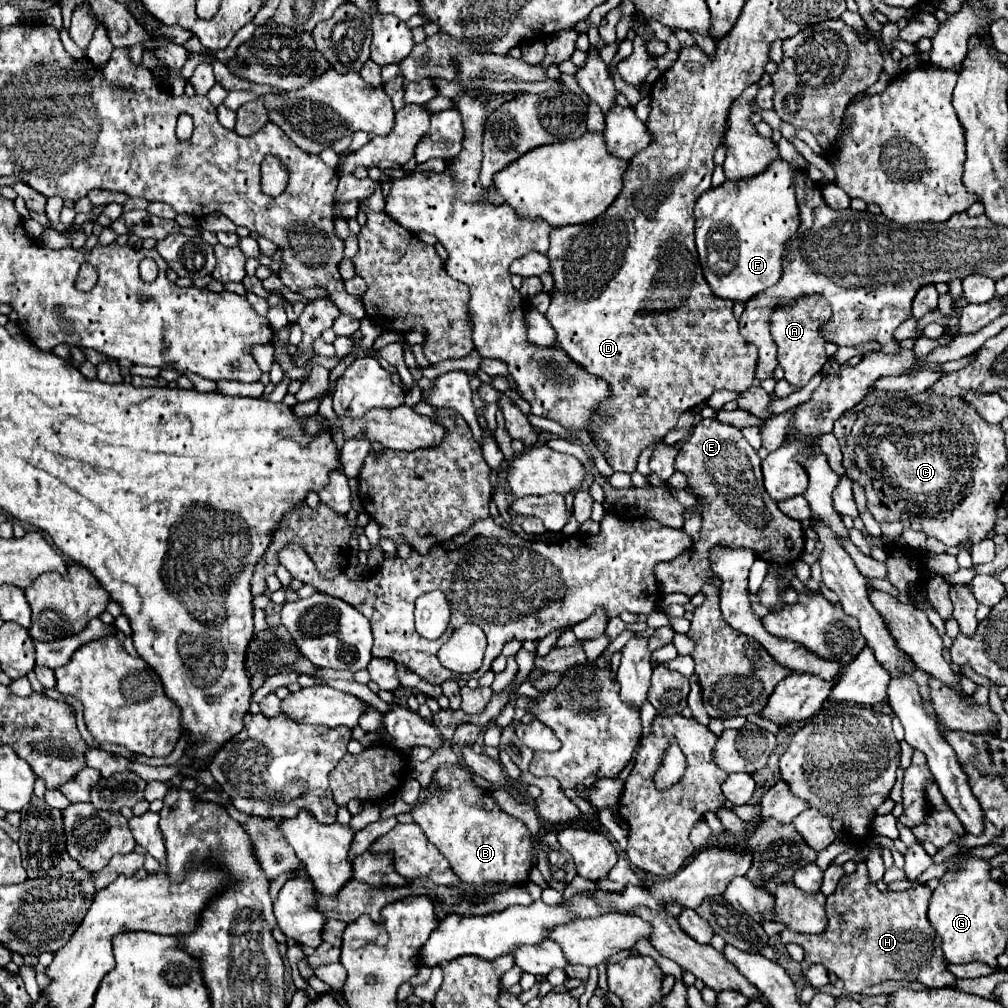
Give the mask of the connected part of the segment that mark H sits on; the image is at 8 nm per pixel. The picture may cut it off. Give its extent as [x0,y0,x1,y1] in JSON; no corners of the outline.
[780,863,958,995]

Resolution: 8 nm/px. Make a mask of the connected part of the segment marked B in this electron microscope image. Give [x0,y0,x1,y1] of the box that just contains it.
[410,761,532,885]

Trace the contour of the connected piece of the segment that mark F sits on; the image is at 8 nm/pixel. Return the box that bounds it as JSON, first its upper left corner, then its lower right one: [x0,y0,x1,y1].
[694,159,800,303]

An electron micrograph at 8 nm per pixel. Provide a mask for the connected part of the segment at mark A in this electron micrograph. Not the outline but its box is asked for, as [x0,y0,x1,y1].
[772,297,832,387]

